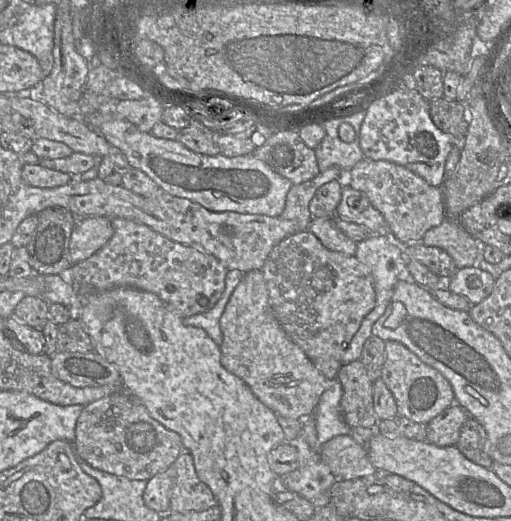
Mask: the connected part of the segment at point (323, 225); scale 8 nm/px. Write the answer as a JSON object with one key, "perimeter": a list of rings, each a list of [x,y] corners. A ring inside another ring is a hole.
{"perimeter":[[[315,217],[312,219],[309,228],[320,242],[329,250],[354,256],[357,243],[348,238],[334,224],[331,217]]]}

